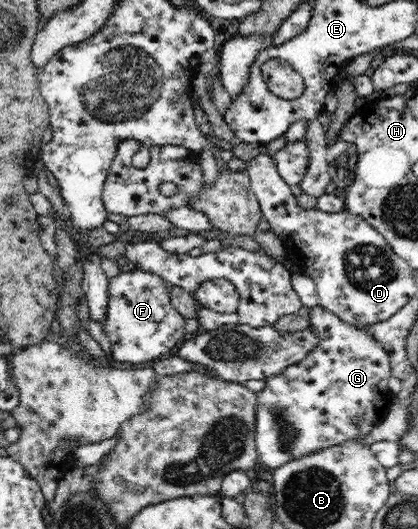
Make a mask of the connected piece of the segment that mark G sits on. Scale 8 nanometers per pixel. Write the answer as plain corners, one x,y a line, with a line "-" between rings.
319,305
310,307
309,324
318,336
318,343
309,356
299,364
287,366
279,376
267,378
265,388
257,393
257,436
254,441
259,460
274,469
331,446
355,443
356,439
379,428
393,404
394,394
389,389
392,378
390,354
371,333
363,327
345,323
335,313

